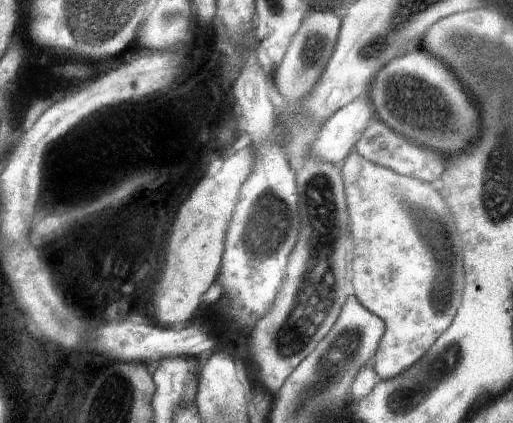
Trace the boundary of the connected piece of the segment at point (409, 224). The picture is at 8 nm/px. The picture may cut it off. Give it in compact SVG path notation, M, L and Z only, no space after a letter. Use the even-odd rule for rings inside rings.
M357 153L341 165L356 245L352 259L354 295L386 321L386 333L372 361L380 379L392 379L420 361L452 324L461 303L464 271L462 265L456 265L444 232L448 205L438 189L370 163Z

